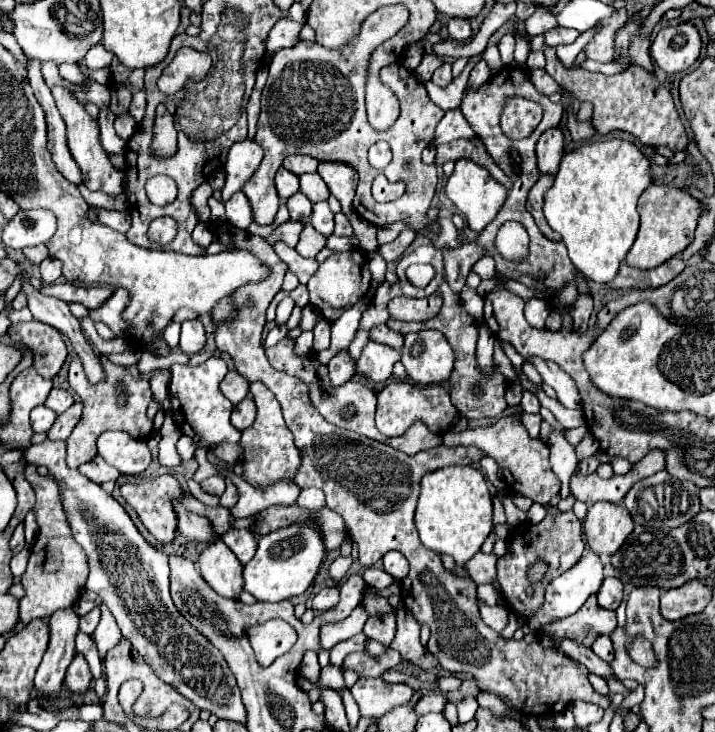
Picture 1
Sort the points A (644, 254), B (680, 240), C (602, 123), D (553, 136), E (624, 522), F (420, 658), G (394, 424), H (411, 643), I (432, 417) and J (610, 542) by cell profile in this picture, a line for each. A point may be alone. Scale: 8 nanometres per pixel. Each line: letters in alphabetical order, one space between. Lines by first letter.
A B
C
D
E J
F H
G I

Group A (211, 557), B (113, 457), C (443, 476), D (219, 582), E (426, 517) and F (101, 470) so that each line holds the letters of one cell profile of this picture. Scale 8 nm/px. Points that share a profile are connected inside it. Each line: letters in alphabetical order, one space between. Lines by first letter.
A D
B
C E
F

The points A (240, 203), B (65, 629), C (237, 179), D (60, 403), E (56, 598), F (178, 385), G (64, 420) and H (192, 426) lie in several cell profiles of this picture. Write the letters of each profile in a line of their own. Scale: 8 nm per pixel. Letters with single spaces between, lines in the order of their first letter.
A
B
C
D
E
F H
G

